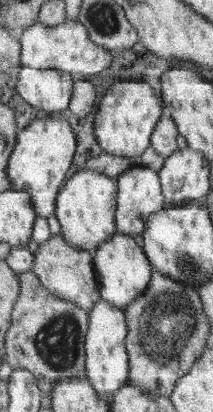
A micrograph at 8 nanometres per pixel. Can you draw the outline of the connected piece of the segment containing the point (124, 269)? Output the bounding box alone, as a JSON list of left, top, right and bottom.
[94,233,153,309]

